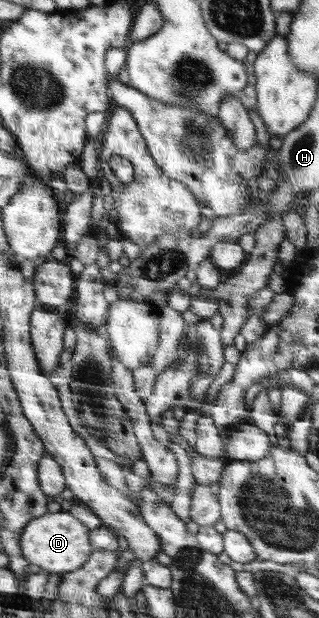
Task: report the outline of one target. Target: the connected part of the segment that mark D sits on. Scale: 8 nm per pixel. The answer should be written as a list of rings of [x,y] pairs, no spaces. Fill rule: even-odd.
[[[69,511],[45,513],[41,518],[36,518],[27,523],[23,528],[20,538],[20,547],[23,556],[30,564],[37,564],[49,573],[59,575],[70,574],[81,568],[87,562],[91,547],[89,528],[73,518]]]

